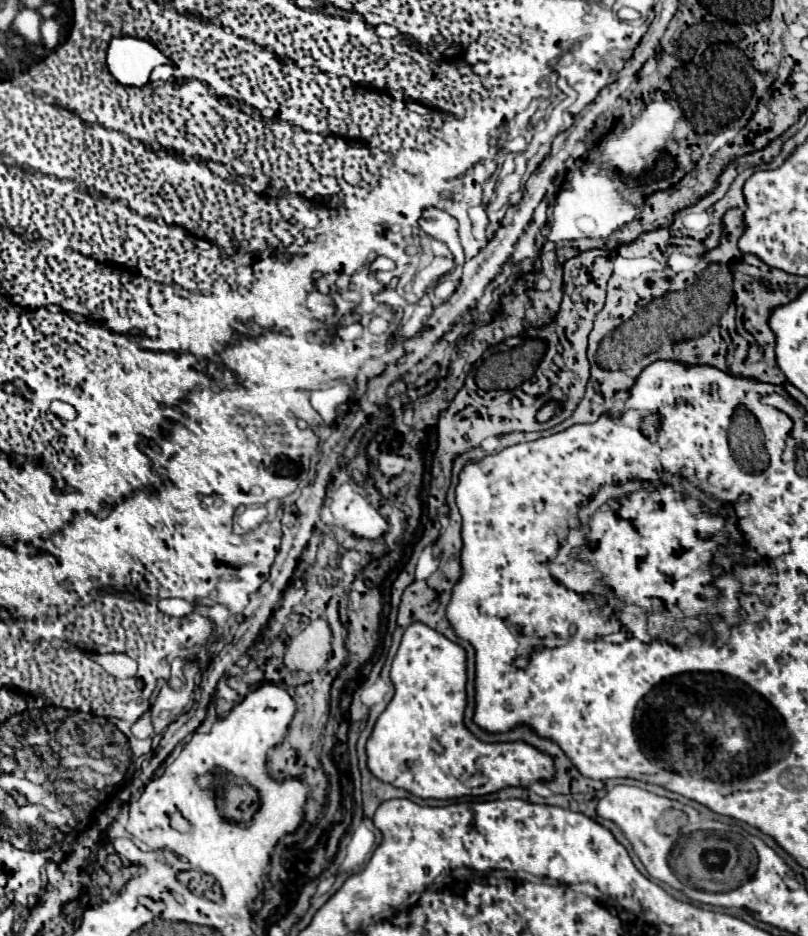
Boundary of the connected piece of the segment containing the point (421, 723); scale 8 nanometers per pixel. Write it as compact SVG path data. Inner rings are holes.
M414 623L406 629L400 649L392 661L390 679L396 687L394 699L388 703L384 713L378 717L372 737L368 739L368 767L384 783L406 789L422 799L448 799L448 797L464 797L464 795L488 795L506 787L530 787L534 783L552 781L554 759L548 753L524 743L484 743L474 737L464 725L464 709L466 709L466 651L460 645L450 643L444 635L434 629ZM474 773L484 773L484 783L470 785L466 783Z

